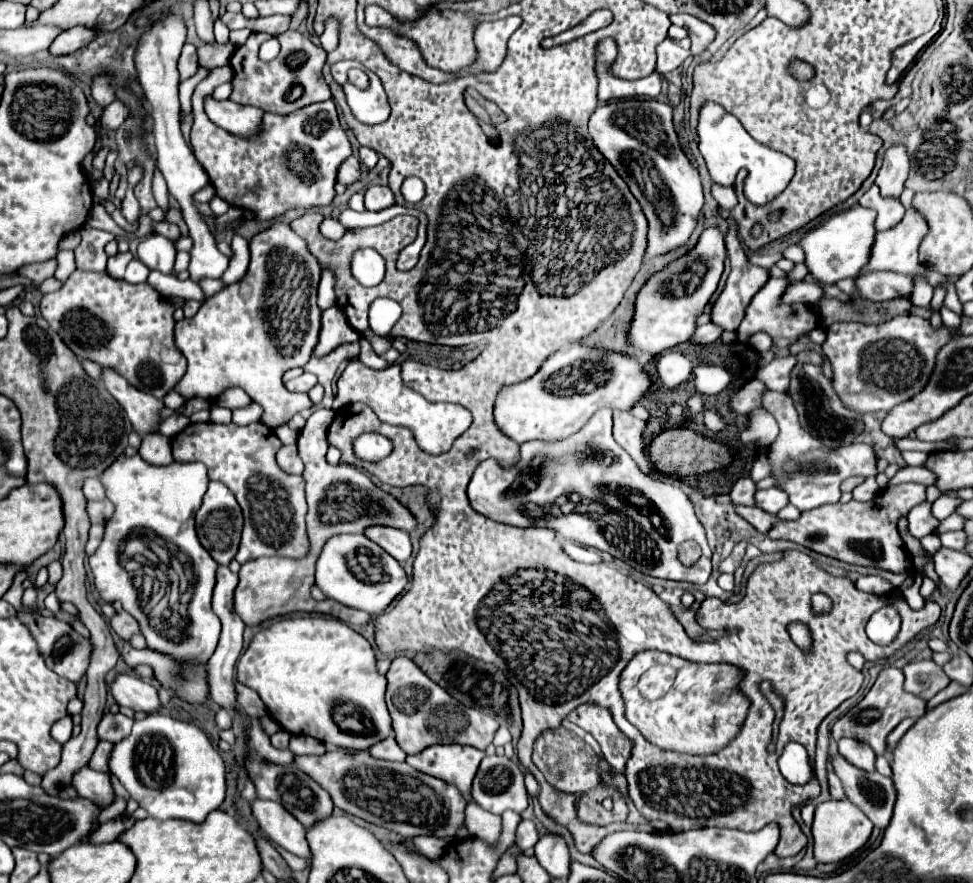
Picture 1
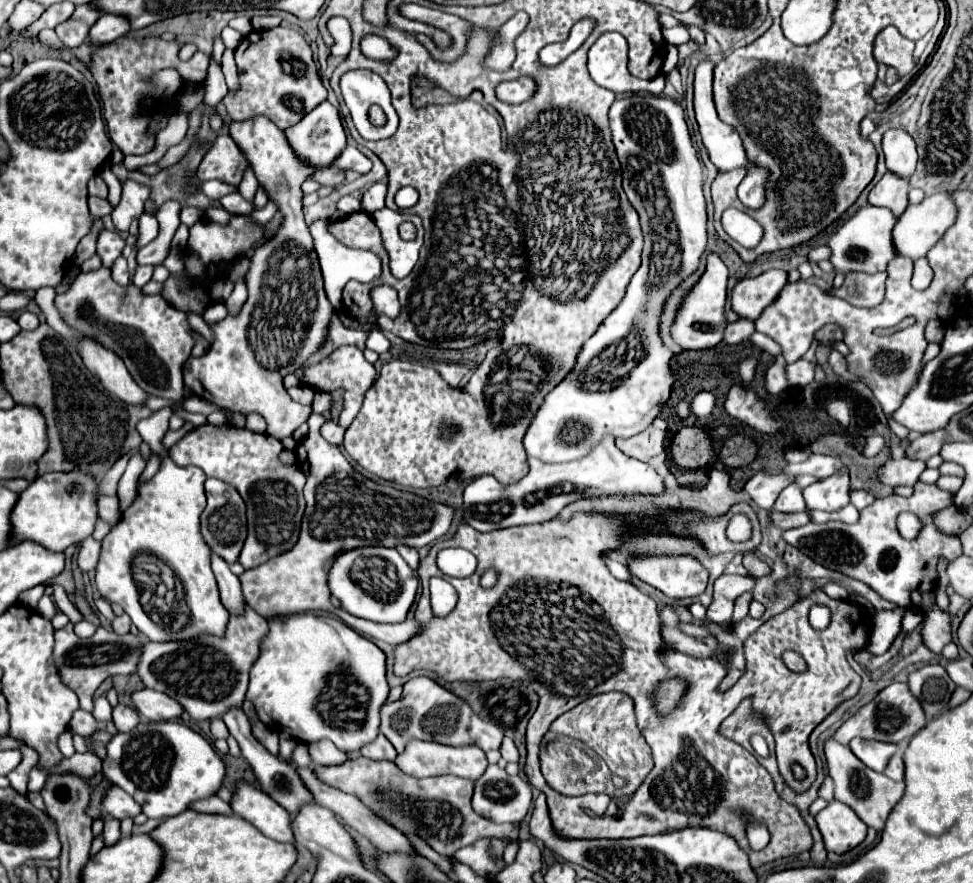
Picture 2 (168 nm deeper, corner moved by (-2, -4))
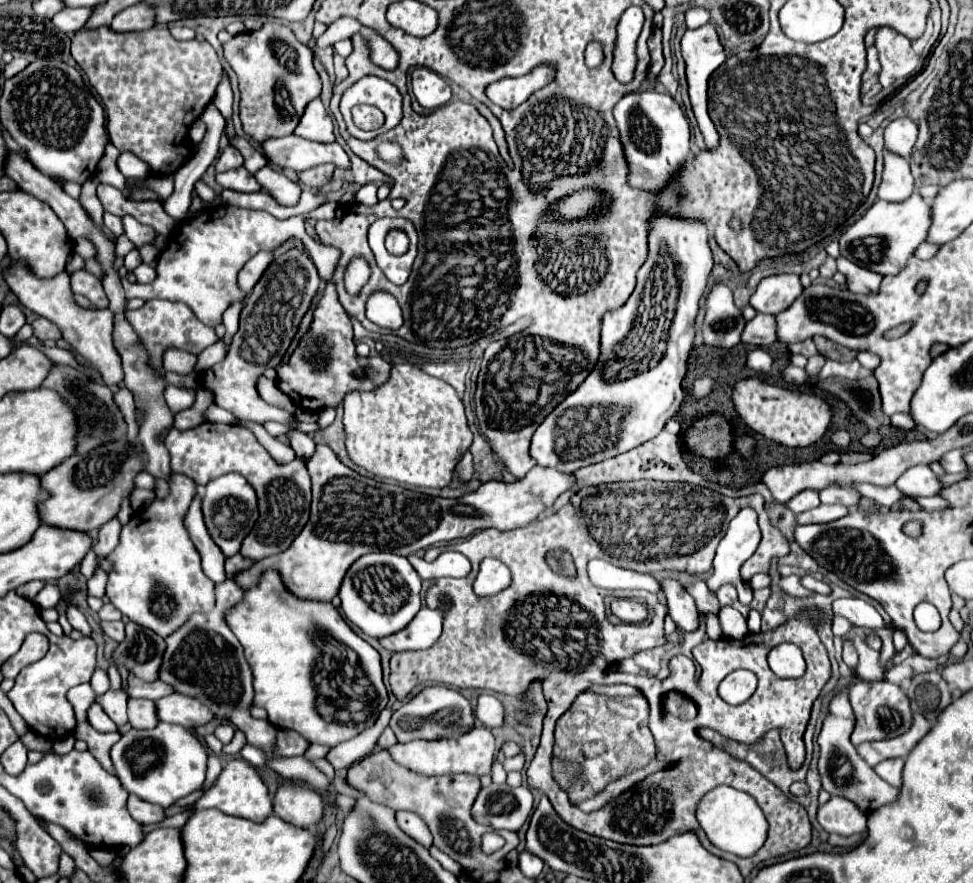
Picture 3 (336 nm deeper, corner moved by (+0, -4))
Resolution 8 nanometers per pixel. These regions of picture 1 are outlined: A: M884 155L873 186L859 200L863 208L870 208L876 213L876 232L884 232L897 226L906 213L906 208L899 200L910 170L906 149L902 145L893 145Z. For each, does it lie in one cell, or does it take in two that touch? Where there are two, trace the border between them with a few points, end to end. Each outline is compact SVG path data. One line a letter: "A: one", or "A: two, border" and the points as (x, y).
A: two, border (874, 183), (882, 196), (896, 197), (898, 199)

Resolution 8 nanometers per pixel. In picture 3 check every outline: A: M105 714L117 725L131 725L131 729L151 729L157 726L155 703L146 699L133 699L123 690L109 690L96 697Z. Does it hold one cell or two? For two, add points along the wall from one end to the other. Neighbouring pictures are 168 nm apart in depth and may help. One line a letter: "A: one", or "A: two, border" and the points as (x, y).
A: two, border (130, 697), (126, 702), (125, 709), (128, 724)

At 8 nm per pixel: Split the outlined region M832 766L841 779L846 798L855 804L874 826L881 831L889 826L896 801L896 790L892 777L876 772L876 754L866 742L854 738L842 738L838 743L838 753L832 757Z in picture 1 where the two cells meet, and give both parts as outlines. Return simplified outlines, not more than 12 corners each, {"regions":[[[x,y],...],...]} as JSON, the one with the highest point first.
{"regions":[[[842,738],[838,753],[856,768],[876,771],[876,754],[866,742]],[[831,762],[846,798],[887,829],[896,801],[892,777]]]}

